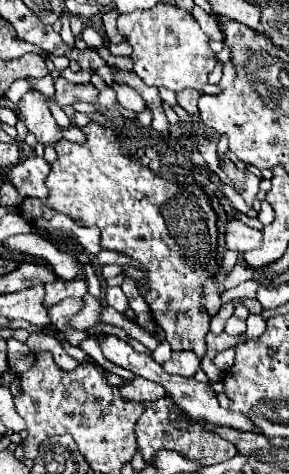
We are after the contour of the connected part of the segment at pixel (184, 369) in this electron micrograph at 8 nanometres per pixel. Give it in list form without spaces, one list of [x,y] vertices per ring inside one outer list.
[[[189,350],[173,352],[171,360],[167,360],[163,364],[163,368],[165,368],[167,374],[177,374],[177,376],[191,378],[199,370],[199,358],[195,354],[191,354]]]

